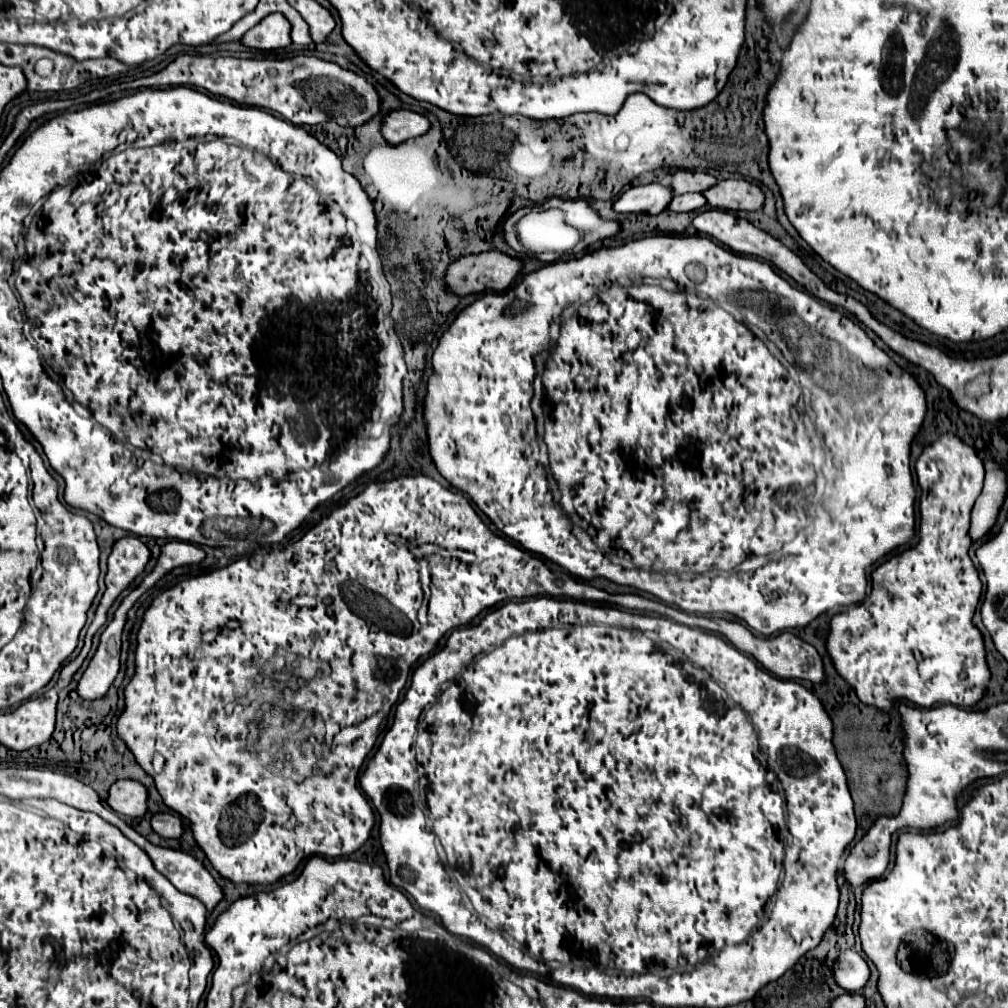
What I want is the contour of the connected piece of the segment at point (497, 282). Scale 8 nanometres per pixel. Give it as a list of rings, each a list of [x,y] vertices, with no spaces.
[[[499,251],[467,255],[449,265],[445,281],[457,295],[503,293],[513,285],[523,265],[521,259]]]

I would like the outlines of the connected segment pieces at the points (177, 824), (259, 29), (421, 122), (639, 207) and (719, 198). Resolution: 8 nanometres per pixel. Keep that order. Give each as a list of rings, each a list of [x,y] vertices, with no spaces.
[[[157,813],[157,815],[153,815],[151,827],[165,839],[179,839],[185,833],[183,821],[173,813]]]
[[[271,13],[251,31],[247,31],[241,41],[255,49],[283,49],[291,45],[291,23],[281,13]]]
[[[391,111],[383,119],[383,137],[391,145],[399,145],[407,139],[425,135],[431,129],[431,121],[415,111]]]
[[[661,183],[639,185],[627,189],[613,205],[617,213],[651,213],[657,215],[667,209],[673,197],[673,189]]]
[[[719,181],[703,195],[709,207],[725,211],[761,211],[765,207],[763,191],[749,181]]]

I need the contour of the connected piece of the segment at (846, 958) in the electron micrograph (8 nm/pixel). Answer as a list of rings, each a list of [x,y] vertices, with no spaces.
[[[847,949],[835,961],[833,977],[847,991],[861,991],[871,977],[871,969],[855,949]]]

